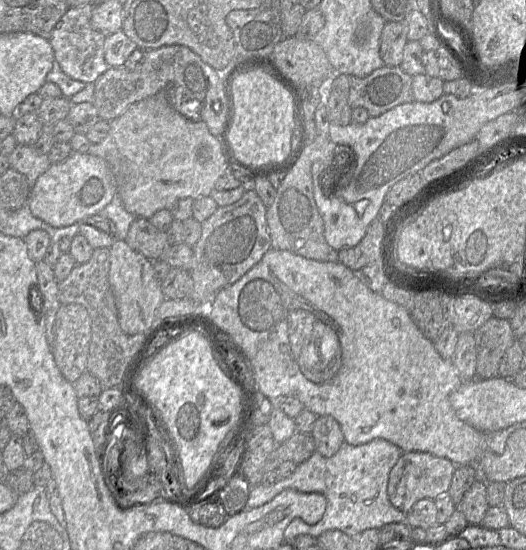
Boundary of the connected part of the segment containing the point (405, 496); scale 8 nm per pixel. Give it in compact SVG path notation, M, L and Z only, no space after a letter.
M422 451L403 453L389 473L387 494L392 505L404 513L423 498L440 497L448 493L456 464L447 458Z

